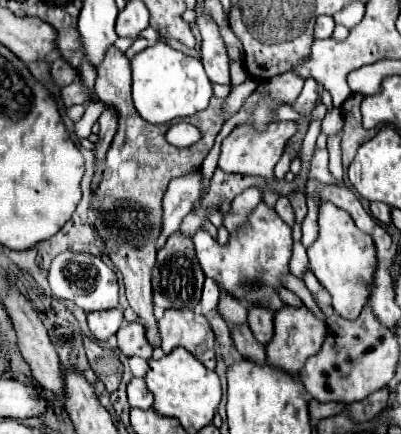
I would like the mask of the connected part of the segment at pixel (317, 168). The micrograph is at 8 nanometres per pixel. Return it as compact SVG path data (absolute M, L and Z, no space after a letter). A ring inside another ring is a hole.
M315 147L314 155L310 159L310 169L308 169L308 179L314 179L314 181L320 181L320 183L326 183L326 185L342 185L342 183L336 183L330 175L328 169L329 154L327 149L319 149Z

